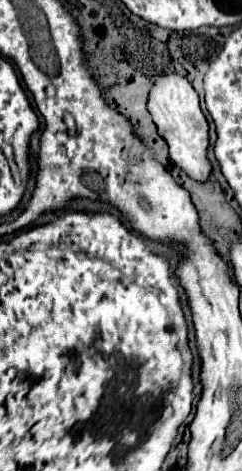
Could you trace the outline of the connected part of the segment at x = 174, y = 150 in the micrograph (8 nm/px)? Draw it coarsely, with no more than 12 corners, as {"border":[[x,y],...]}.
{"border":[[176,73],[156,77],[148,111],[170,159],[206,183],[208,121]]}

